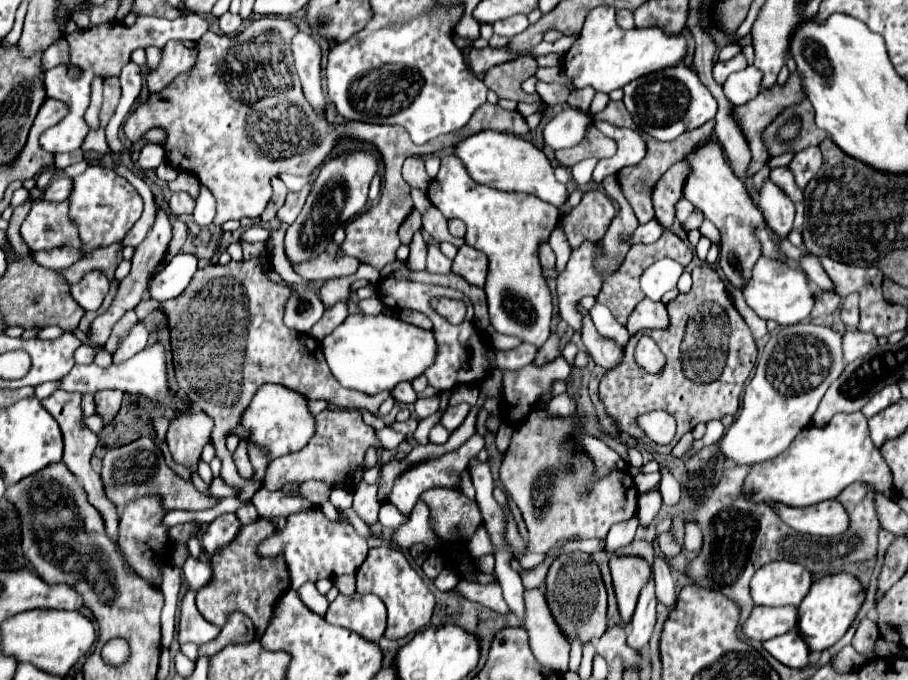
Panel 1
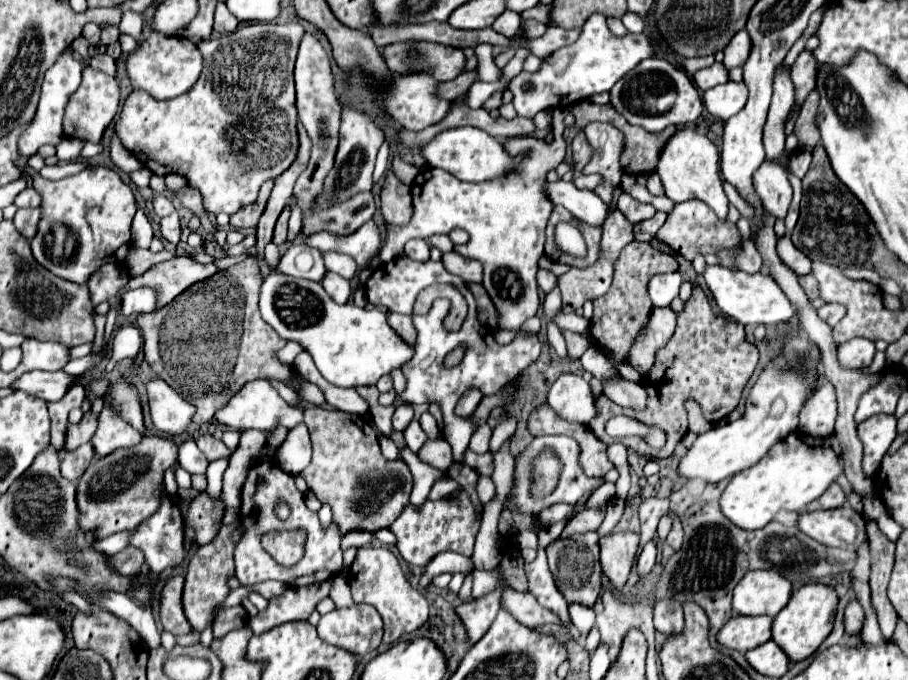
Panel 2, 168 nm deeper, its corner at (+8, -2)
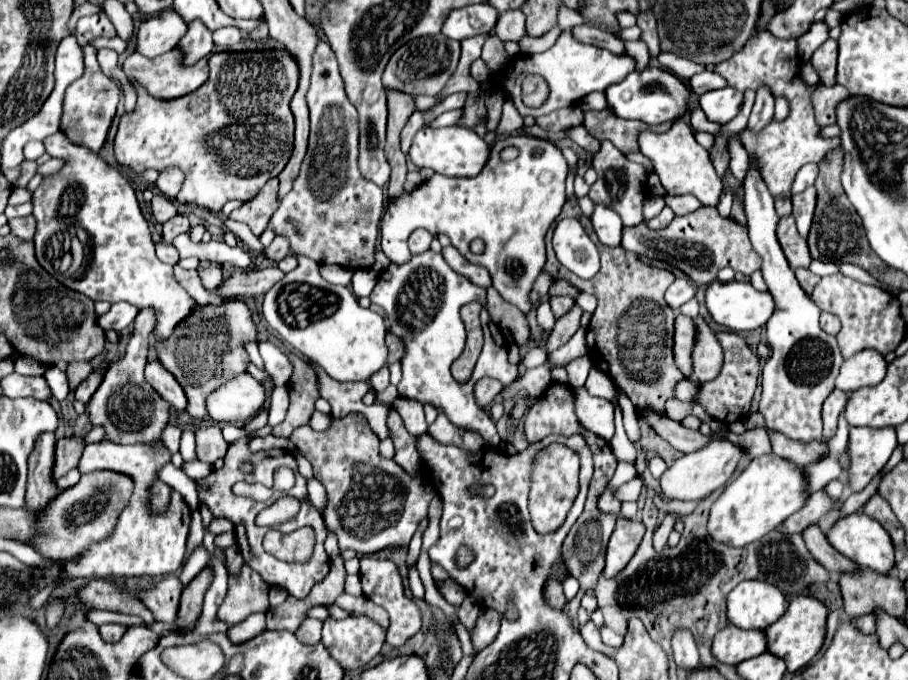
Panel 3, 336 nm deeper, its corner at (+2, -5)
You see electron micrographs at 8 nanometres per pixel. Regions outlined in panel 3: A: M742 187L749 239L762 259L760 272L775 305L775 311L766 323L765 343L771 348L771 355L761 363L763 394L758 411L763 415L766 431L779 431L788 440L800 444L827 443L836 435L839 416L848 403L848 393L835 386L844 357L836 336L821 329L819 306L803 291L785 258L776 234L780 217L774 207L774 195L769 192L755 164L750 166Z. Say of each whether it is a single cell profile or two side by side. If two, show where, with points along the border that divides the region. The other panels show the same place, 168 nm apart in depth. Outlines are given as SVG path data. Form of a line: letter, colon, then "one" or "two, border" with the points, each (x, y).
A: two, border (835, 387), (821, 405), (822, 434), (827, 441)

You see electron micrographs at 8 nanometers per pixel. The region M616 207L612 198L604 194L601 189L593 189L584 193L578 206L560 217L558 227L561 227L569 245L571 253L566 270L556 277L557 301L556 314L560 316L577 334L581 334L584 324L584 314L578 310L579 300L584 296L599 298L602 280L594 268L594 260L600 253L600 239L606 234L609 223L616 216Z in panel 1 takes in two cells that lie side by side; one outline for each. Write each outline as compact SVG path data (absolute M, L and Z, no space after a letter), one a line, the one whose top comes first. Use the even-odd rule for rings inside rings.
M593 189L584 193L578 206L560 217L557 226L563 230L571 249L577 249L584 241L600 241L616 213L612 198L601 189Z
M584 241L577 249L572 249L566 270L556 277L556 314L577 334L581 334L584 314L578 310L579 300L584 296L599 298L602 280L594 268L594 260L600 253L600 241Z

